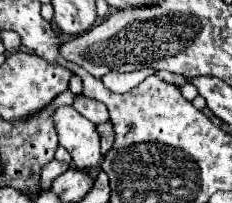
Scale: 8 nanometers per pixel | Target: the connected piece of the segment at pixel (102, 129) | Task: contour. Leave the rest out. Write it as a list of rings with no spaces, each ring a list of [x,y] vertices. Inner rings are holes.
[[[111,122],[99,124],[99,126],[97,126],[97,132],[99,132],[99,136],[101,136],[101,152],[105,154],[105,152],[111,150],[111,146],[113,146],[113,142],[115,142],[115,132],[113,132]]]

